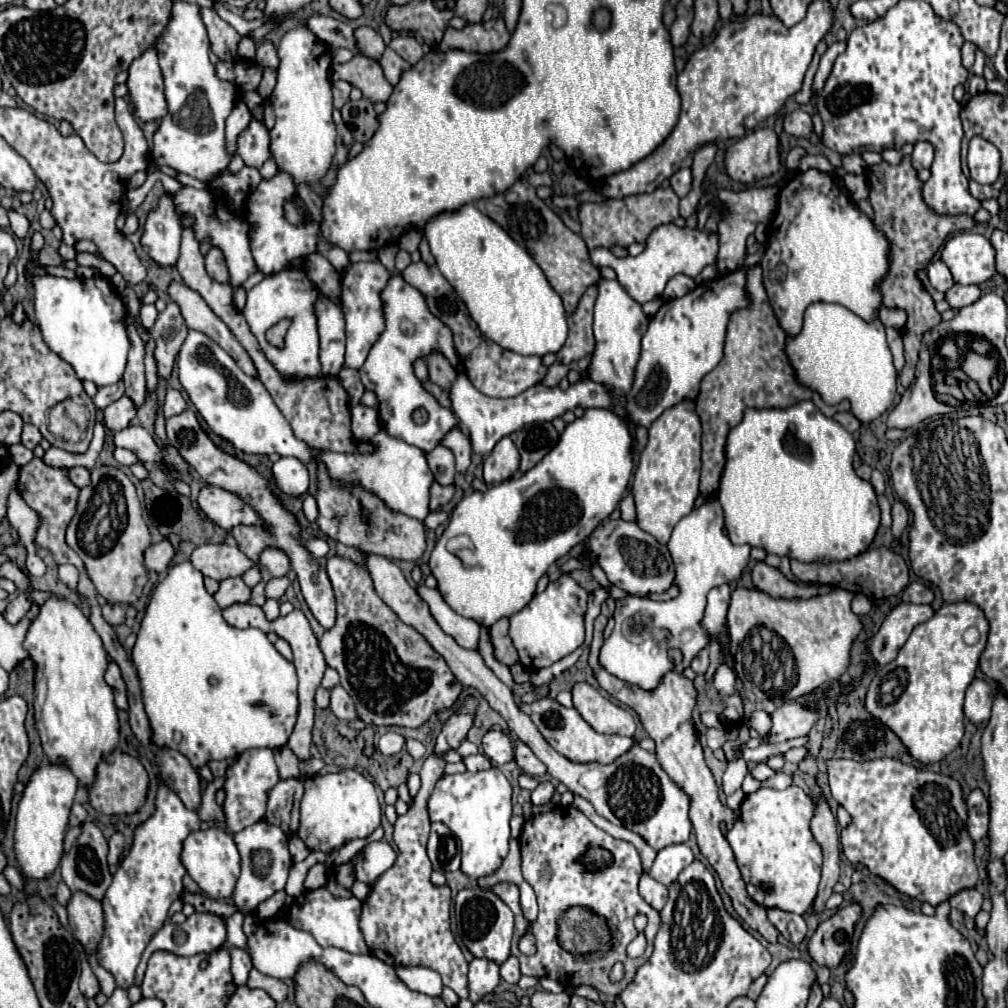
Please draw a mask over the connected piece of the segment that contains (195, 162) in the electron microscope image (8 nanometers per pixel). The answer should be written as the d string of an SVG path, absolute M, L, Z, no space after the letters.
M173 2L171 22L157 40L157 50L169 112L155 132L153 160L159 166L167 164L177 172L211 182L231 160L225 148L225 118L235 106L237 88L217 78L215 64L209 62L209 38L197 4Z

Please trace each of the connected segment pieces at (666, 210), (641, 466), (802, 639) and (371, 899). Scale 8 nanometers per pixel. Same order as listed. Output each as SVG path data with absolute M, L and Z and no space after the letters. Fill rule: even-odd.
M657 188L651 194L637 194L621 200L585 202L579 204L581 236L587 242L589 250L613 248L613 246L627 248L633 242L643 244L655 226L667 224L677 216L677 208L679 208L679 196L673 192L673 188Z
M683 400L673 408L667 408L649 428L649 442L641 452L641 460L633 474L633 496L637 506L637 524L641 530L655 536L661 544L667 544L675 524L693 510L693 502L699 496L699 472L701 472L701 420L695 412L693 400Z
M737 588L731 594L727 626L731 656L743 686L759 700L769 698L789 702L813 692L825 682L841 678L851 662L851 646L863 628L859 616L851 610L851 600L853 594L841 588L809 600L779 600L761 590ZM755 634L761 642L753 642Z
M429 756L419 772L421 790L413 798L411 808L405 816L397 816L393 842L397 846L397 860L393 868L385 870L371 886L369 896L361 902L361 932L371 956L385 960L385 964L399 966L425 966L441 974L443 984L459 994L459 998L469 998L467 984L467 960L453 938L451 932L451 888L447 884L431 884L431 860L427 856L427 838L431 820L427 814L427 802L433 792L433 784L443 774L445 760L439 756Z

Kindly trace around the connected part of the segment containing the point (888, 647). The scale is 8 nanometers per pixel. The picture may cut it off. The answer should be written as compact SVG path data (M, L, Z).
M899 604L891 610L891 614L885 618L885 622L881 624L879 632L873 636L871 642L871 654L875 658L877 664L885 666L889 662L895 660L897 652L901 650L901 646L907 642L911 630L917 624L923 624L925 620L929 620L935 614L935 610L931 606L923 606L923 604Z

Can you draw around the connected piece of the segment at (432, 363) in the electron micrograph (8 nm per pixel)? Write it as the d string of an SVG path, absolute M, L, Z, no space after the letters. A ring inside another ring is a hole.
M433 352L425 358L427 366L429 366L429 380L435 382L437 386L449 390L453 380L457 378L457 370L451 366L451 362L447 358L443 358L441 354Z

